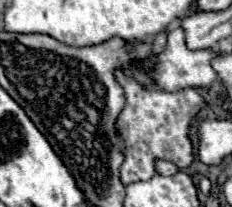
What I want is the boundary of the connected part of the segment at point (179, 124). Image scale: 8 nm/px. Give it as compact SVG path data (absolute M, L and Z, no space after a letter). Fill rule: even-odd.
M116 70L116 80L126 92L126 106L118 116L118 132L126 142L126 160L120 168L122 184L132 184L140 180L150 180L154 170L154 160L170 160L180 170L188 168L194 160L192 144L188 140L188 126L194 116L200 112L204 100L194 88L184 88L178 92L162 90L144 90L134 78L126 76L122 70Z

